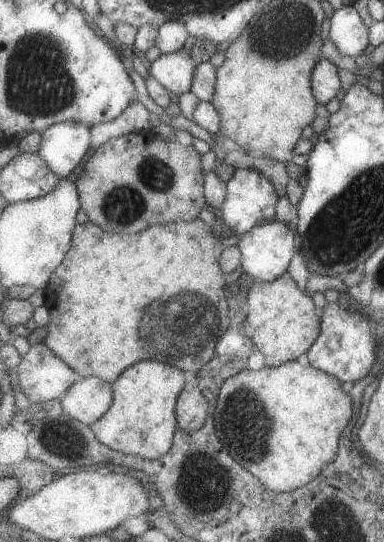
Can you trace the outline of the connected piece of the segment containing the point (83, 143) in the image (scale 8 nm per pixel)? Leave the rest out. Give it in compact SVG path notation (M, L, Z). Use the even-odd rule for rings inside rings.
M64 121L43 134L38 154L61 176L70 176L92 154L92 132L85 123Z

